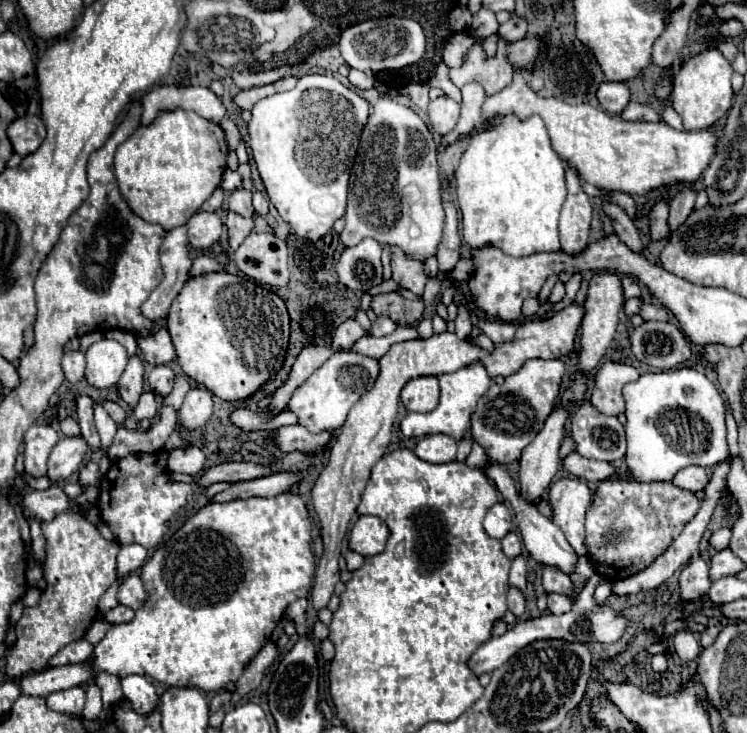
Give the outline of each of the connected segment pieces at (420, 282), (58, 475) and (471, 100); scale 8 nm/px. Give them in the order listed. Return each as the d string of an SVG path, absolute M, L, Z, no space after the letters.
M400 247L390 249L390 259L392 259L392 279L412 291L414 295L422 295L424 285L428 281L428 275L424 273L424 263L418 259L410 259Z
M66 437L56 443L48 459L48 477L52 481L64 481L82 465L88 457L88 445L84 437Z
M468 83L468 85L462 87L462 115L460 115L460 121L448 135L442 137L442 145L452 143L458 135L468 133L474 127L474 123L480 119L480 107L482 107L484 99L486 99L486 93L478 83Z

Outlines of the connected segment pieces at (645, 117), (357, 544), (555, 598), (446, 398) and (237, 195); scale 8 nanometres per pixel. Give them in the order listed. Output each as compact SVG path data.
M630 103L620 117L624 121L660 121L660 115L650 107L650 105L642 105L642 103Z
M360 515L348 535L348 545L362 557L378 555L384 551L388 539L388 527L382 519L372 515Z
M550 593L548 595L548 609L554 615L566 613L568 609L572 609L572 605L574 605L574 597L568 597L568 595L562 595L562 593Z
M474 363L470 367L462 367L462 369L448 373L448 375L440 375L438 379L440 379L438 407L428 413L408 413L400 423L400 429L406 439L416 439L416 437L432 435L432 433L444 433L444 435L450 435L452 439L460 441L470 427L470 413L474 413L476 401L488 391L486 371L480 363Z
M238 187L232 191L230 201L228 201L230 211L236 211L244 217L252 217L254 215L254 207L252 207L252 193L246 191L244 187Z

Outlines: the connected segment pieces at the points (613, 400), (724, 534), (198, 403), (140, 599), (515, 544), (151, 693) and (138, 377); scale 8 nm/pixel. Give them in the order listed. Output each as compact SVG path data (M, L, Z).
M604 363L596 373L594 389L590 403L604 415L620 415L626 411L622 387L630 381L636 381L640 375L634 367L622 363Z
M722 527L722 529L718 529L716 533L712 533L712 537L710 537L710 545L716 549L716 551L722 551L722 549L726 549L728 547L728 541L730 541L730 529L726 529L726 527Z
M190 389L182 407L178 409L178 421L186 431L196 431L212 415L212 397L206 389Z
M130 573L124 577L124 583L118 589L118 601L130 609L138 609L146 601L146 591L136 573Z
M510 531L510 533L502 539L502 549L504 549L504 555L506 555L508 559L518 557L520 551L522 551L522 541L520 541L520 537L518 537L514 531Z
M128 675L122 679L124 697L130 701L132 709L140 715L150 715L158 709L160 695L154 687L154 683L144 675Z
M138 355L130 357L126 371L120 377L118 389L120 389L120 397L124 399L124 403L134 411L134 407L138 405L140 395L144 393L144 363Z

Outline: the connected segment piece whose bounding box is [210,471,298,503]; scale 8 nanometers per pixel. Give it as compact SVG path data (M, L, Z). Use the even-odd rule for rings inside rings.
M274 473L268 477L252 479L252 481L240 481L232 483L226 491L214 495L210 503L226 503L234 499L248 499L248 497L274 497L278 493L290 491L292 485L296 485L298 475L296 473Z

